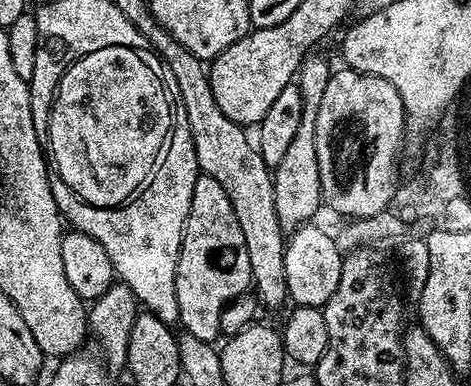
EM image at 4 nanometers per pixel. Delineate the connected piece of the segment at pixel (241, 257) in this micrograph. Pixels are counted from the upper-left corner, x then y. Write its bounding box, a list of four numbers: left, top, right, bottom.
[175,173,251,343]

